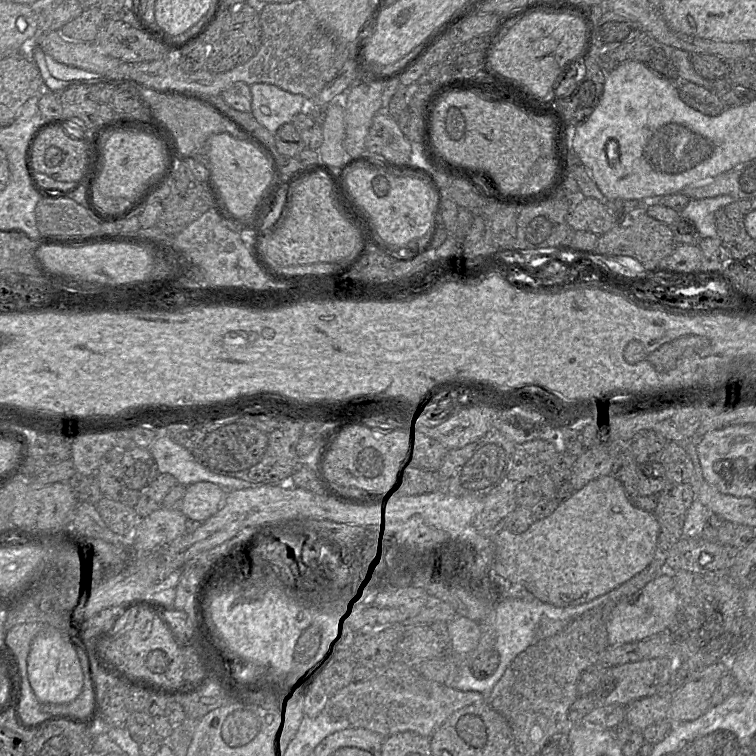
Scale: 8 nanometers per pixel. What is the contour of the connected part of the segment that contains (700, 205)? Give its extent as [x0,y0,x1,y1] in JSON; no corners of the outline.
[678,195,740,238]

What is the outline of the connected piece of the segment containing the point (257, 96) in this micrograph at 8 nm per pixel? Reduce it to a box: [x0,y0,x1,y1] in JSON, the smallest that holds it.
[250,83,308,133]

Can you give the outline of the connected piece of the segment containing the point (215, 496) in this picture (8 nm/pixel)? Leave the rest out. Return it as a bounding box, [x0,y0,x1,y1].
[181,482,227,522]

